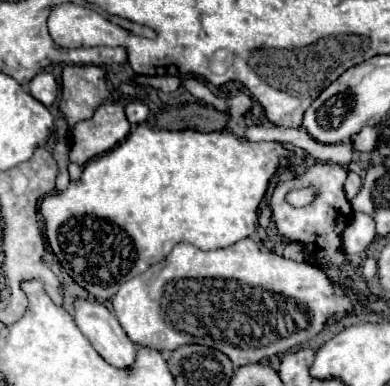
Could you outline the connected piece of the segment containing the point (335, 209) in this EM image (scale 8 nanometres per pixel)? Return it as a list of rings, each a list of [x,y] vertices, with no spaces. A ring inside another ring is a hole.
[[[318,163],[318,165],[312,165],[302,177],[280,183],[274,189],[274,195],[270,201],[272,211],[274,211],[274,223],[280,231],[280,235],[284,235],[290,241],[302,241],[308,247],[308,251],[312,253],[314,263],[324,263],[324,267],[340,265],[346,259],[342,245],[340,245],[340,235],[352,219],[352,207],[344,197],[344,189],[342,189],[344,179],[346,179],[346,167]],[[302,187],[314,187],[314,193],[316,193],[314,201],[306,207],[292,207],[290,203],[286,203],[284,197],[290,191],[302,189]]]

